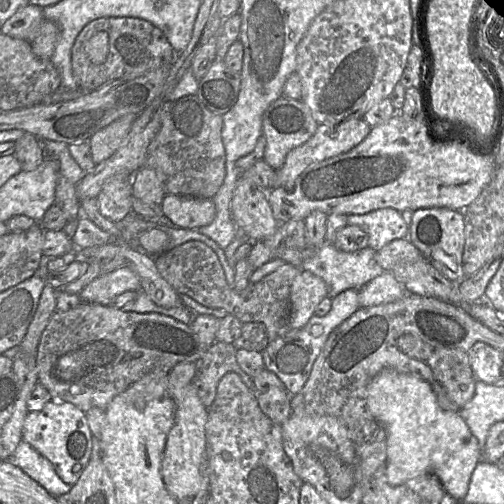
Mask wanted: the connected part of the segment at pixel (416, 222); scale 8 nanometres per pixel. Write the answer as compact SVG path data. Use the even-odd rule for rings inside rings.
M444 207L421 208L412 212L407 238L440 274L452 282L460 282L465 278L462 265L464 230L464 215L461 211Z

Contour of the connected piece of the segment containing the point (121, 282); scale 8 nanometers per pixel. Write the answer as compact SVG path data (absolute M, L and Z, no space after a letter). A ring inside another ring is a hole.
M124 266L99 275L78 294L78 297L81 302L109 305L119 294L139 290L139 277L130 268Z

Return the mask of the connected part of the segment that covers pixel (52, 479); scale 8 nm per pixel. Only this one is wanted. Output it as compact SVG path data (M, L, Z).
M23 440L18 443L12 462L54 497L71 490L72 485L61 480L51 462Z

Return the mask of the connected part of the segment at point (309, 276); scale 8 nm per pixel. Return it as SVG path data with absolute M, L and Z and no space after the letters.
M301 271L291 284L288 330L303 327L327 295L328 286L322 278L309 271Z

